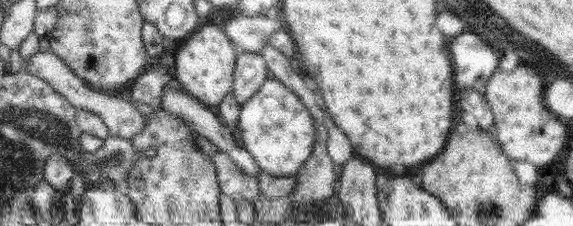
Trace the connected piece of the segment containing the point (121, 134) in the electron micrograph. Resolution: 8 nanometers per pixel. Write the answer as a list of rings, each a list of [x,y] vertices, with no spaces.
[[[49,50],[36,53],[32,59],[23,61],[21,71],[49,81],[52,87],[56,89],[58,93],[66,96],[66,99],[69,99],[70,103],[73,103],[74,107],[78,110],[86,109],[96,112],[98,117],[102,117],[104,123],[109,127],[109,132],[112,137],[129,140],[136,136],[138,132],[142,132],[144,126],[146,126],[146,118],[148,118],[148,116],[140,113],[132,101],[122,100],[116,96],[112,96],[110,93],[89,86],[76,75],[76,73],[74,73],[54,51]]]

